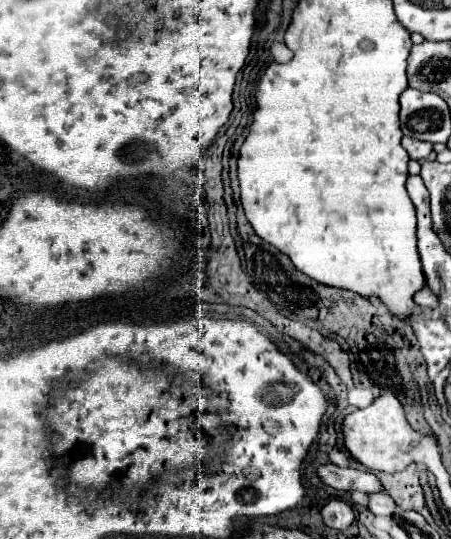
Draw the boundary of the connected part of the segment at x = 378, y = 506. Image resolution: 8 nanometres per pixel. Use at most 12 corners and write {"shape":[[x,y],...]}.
{"shape":[[385,492],[369,496],[369,510],[393,516],[397,504]]}

